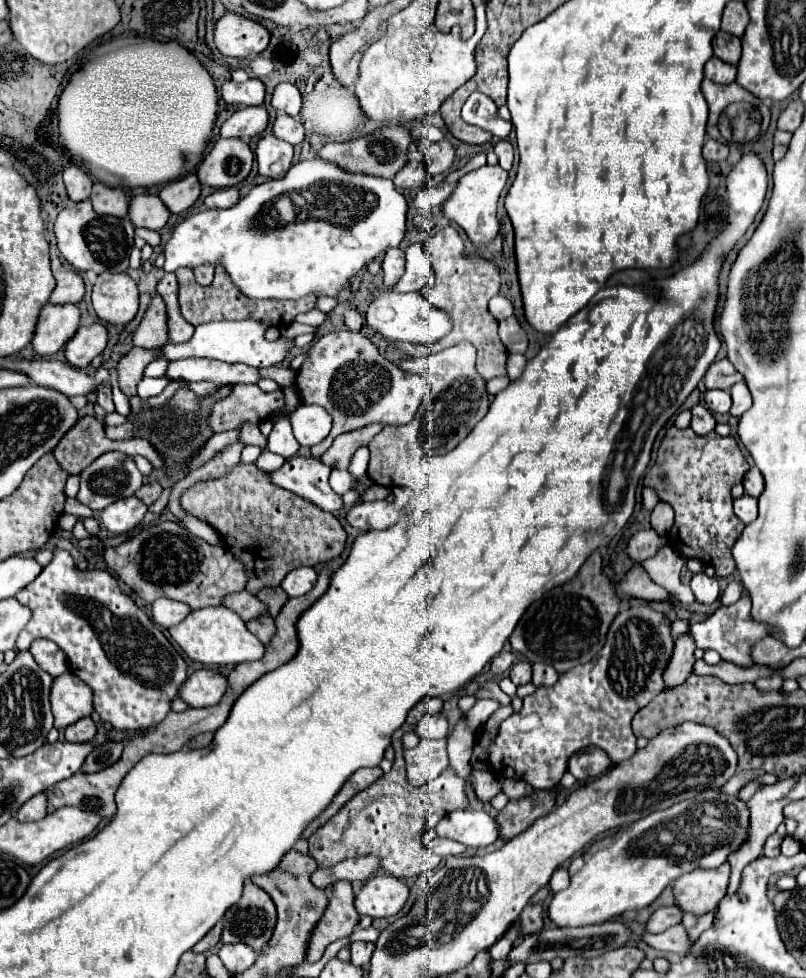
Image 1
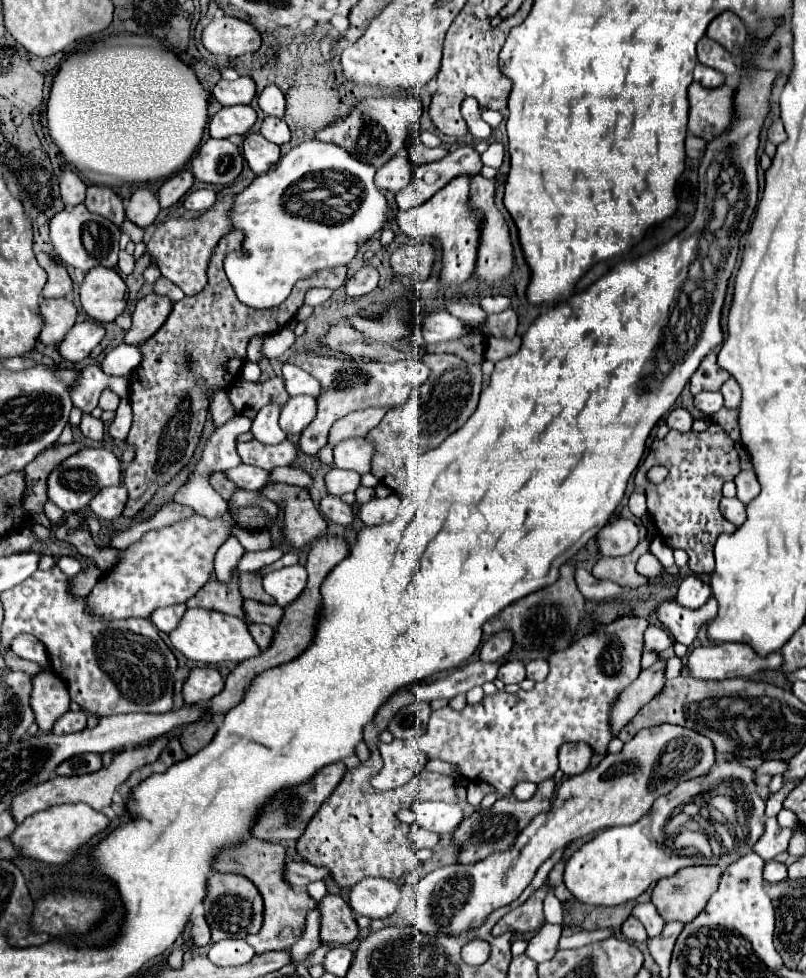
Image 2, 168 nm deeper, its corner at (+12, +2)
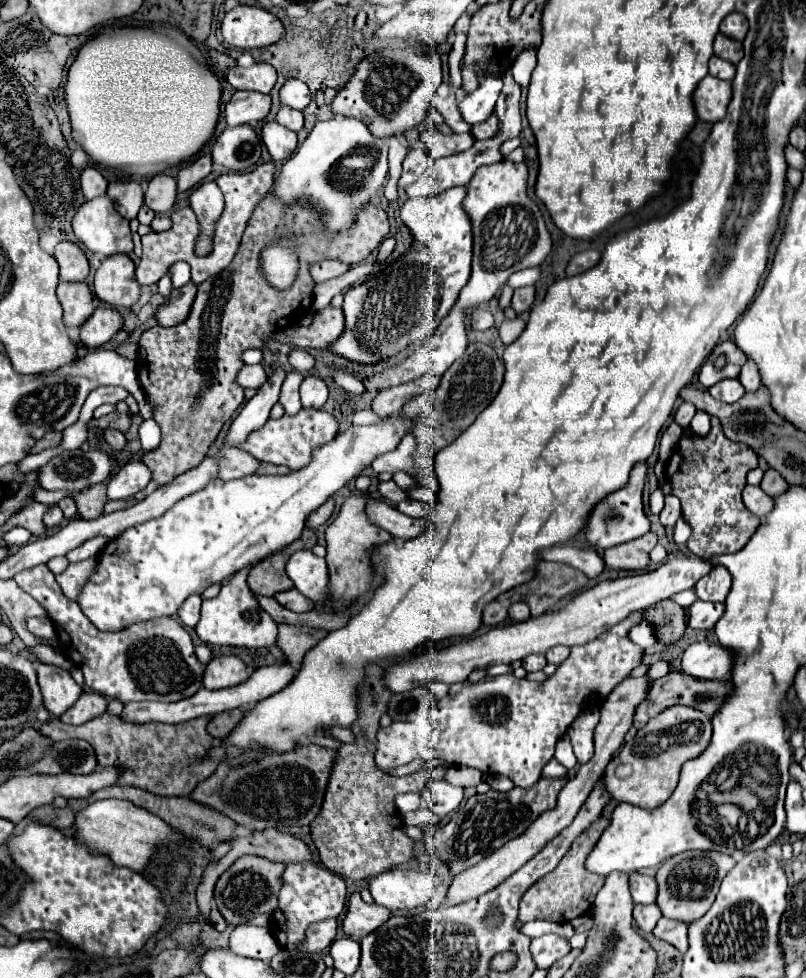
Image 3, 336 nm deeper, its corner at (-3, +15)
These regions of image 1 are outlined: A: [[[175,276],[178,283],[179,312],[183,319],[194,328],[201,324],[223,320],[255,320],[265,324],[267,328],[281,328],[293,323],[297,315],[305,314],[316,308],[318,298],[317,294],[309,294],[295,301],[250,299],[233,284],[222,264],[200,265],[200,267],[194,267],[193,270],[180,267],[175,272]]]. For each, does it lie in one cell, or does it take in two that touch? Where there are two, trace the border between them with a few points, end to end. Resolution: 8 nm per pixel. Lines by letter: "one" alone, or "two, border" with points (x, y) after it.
A: two, border (214, 266), (212, 280), (206, 285), (198, 284), (194, 280), (193, 270)

